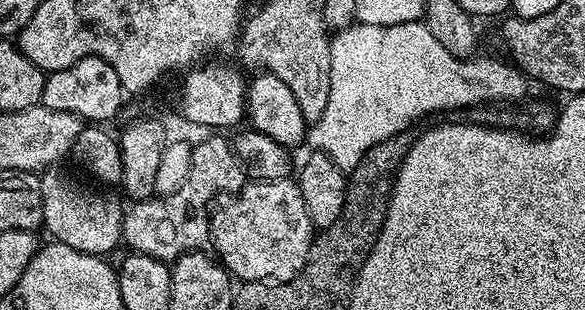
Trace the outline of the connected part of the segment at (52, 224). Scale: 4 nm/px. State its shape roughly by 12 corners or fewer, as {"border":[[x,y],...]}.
{"border":[[59,169],[42,172],[43,227],[56,243],[110,256],[124,204]]}

